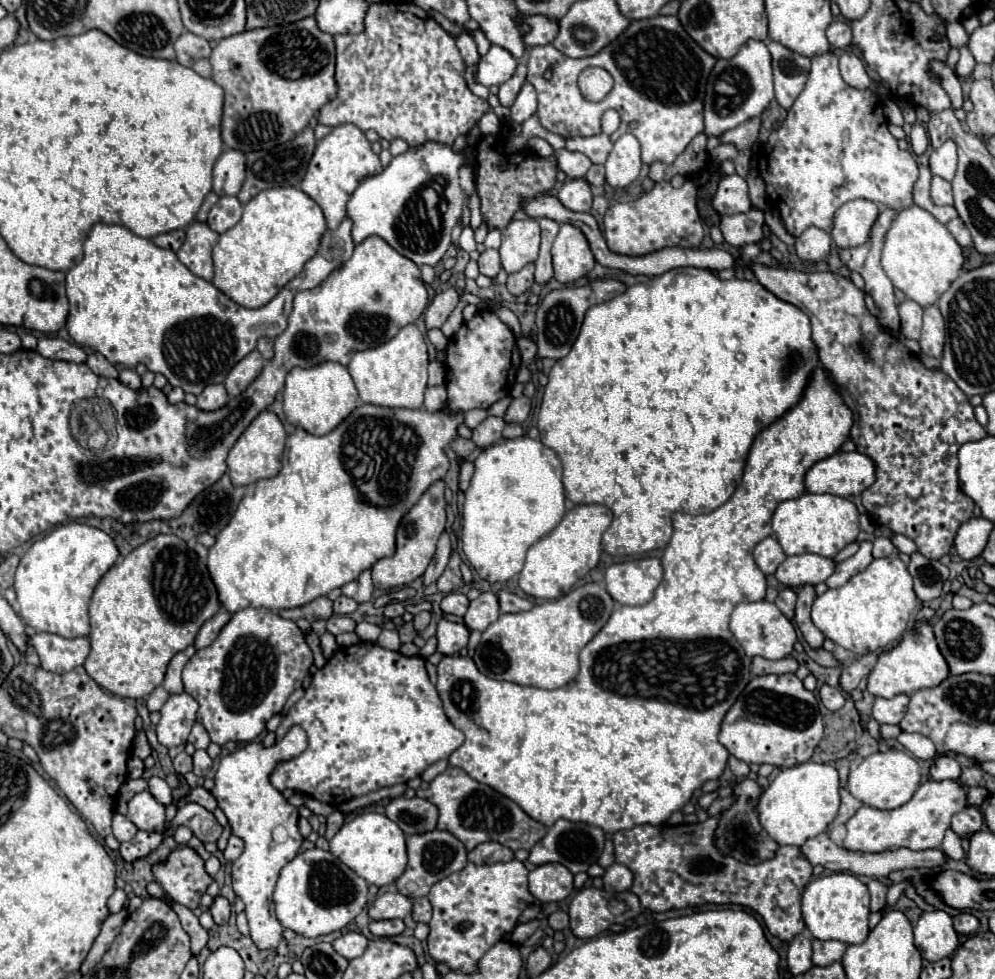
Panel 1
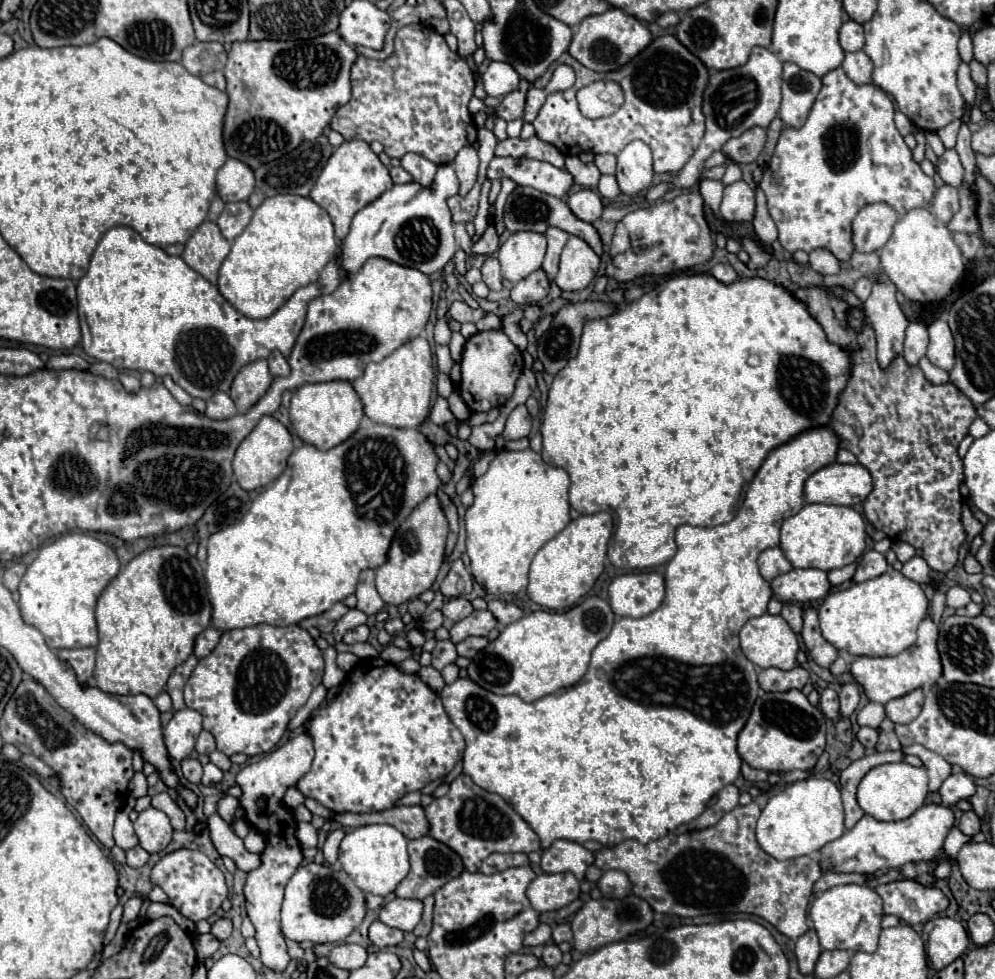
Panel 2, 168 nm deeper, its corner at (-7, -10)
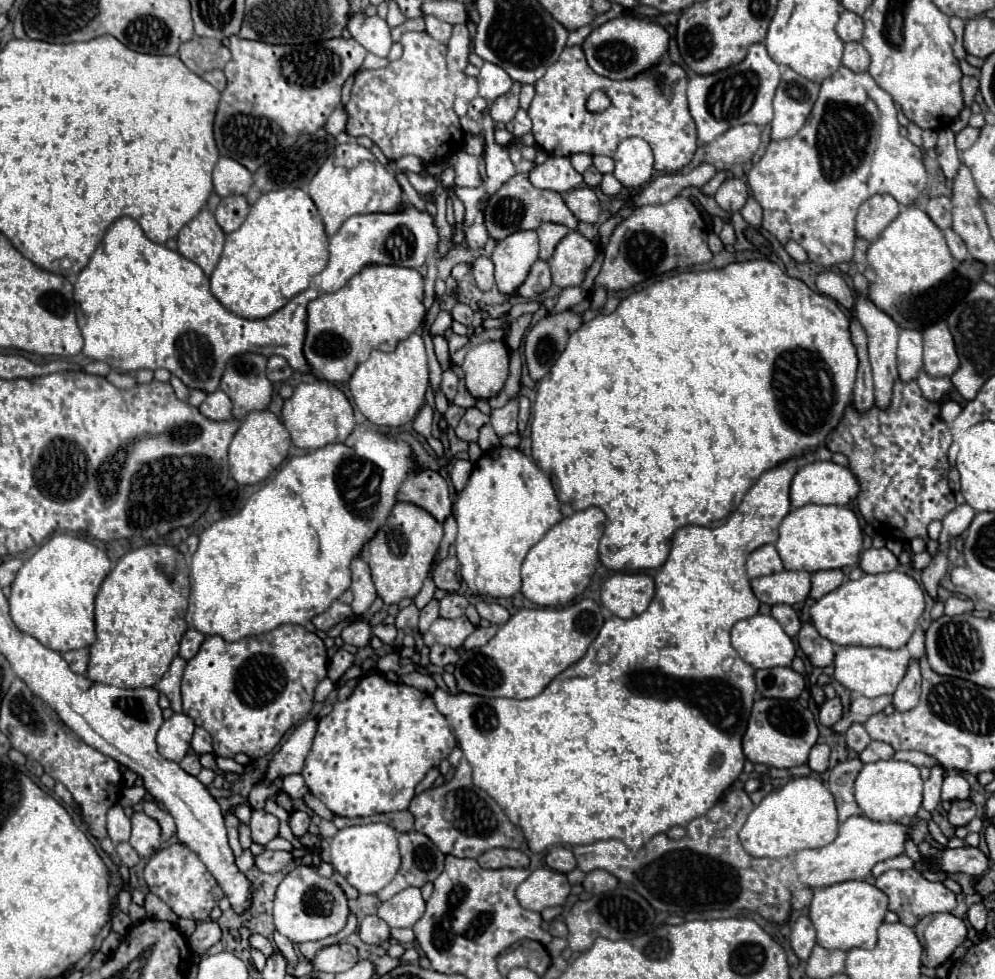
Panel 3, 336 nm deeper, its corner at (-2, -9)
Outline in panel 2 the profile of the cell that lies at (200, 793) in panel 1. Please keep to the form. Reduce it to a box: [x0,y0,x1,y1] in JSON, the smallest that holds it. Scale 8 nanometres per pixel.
[218,795,240,825]

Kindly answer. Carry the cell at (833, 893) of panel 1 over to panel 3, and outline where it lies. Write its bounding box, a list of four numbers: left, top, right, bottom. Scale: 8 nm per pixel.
[809,880,887,950]

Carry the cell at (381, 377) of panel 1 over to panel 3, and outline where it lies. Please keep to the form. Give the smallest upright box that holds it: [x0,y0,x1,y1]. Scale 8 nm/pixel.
[349,332,429,428]

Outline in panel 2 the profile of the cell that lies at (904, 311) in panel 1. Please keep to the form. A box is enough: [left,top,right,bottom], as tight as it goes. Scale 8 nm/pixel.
[904,323,928,365]

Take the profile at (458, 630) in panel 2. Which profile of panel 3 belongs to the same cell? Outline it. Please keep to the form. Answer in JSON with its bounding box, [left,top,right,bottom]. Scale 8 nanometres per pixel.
[429,616,475,648]

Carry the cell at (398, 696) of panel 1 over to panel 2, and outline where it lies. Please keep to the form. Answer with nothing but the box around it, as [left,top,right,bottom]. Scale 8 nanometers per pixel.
[296,657,464,813]

